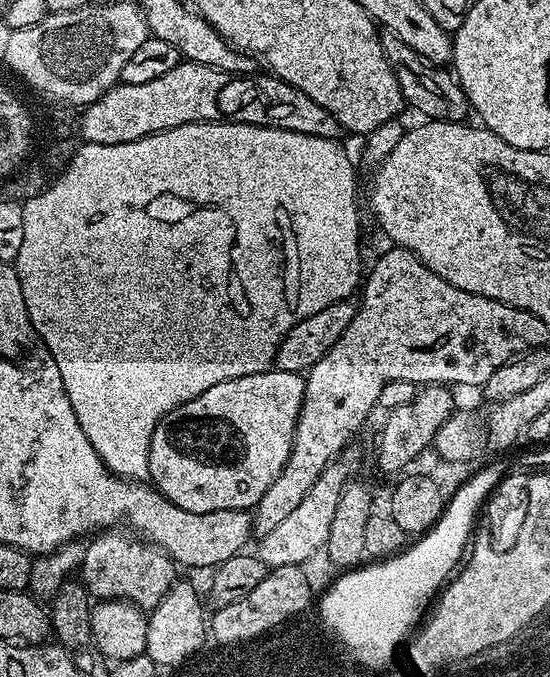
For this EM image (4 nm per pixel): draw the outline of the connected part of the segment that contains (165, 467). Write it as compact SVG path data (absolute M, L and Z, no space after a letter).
M269 370L242 378L230 378L226 382L218 382L218 386L210 386L210 390L202 390L202 394L198 394L198 398L190 398L190 402L170 410L160 419L158 426L154 426L154 434L150 438L148 480L154 485L156 491L167 498L171 504L182 510L190 510L190 514L210 514L210 510L255 509L257 502L262 498L262 494L266 494L266 490L274 482L274 478L278 478L278 474L282 474L282 466L286 466L286 458L290 458L290 450L294 442L294 430L298 422L298 414L302 410L303 401L304 376L299 372Z

